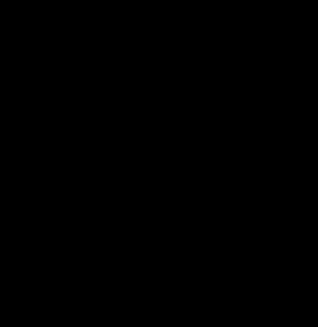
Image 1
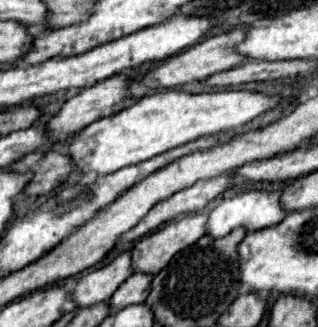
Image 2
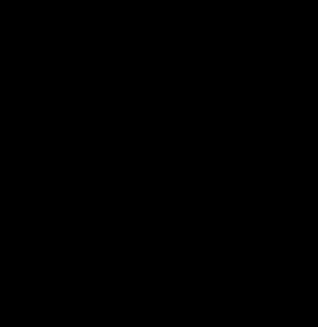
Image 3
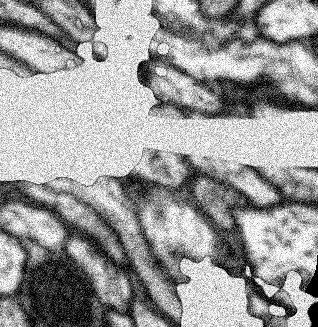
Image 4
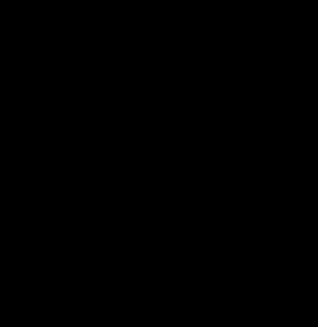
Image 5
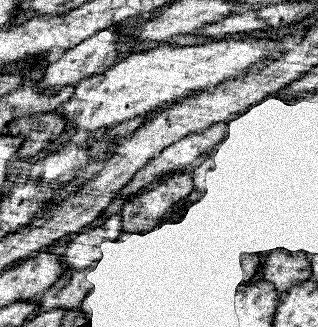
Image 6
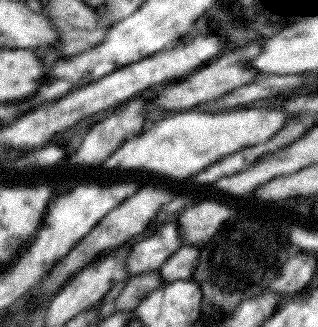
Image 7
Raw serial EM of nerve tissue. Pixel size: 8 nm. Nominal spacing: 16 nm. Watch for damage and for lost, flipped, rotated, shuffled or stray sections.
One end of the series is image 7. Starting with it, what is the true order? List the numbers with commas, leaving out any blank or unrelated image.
7, 2, 6, 4

